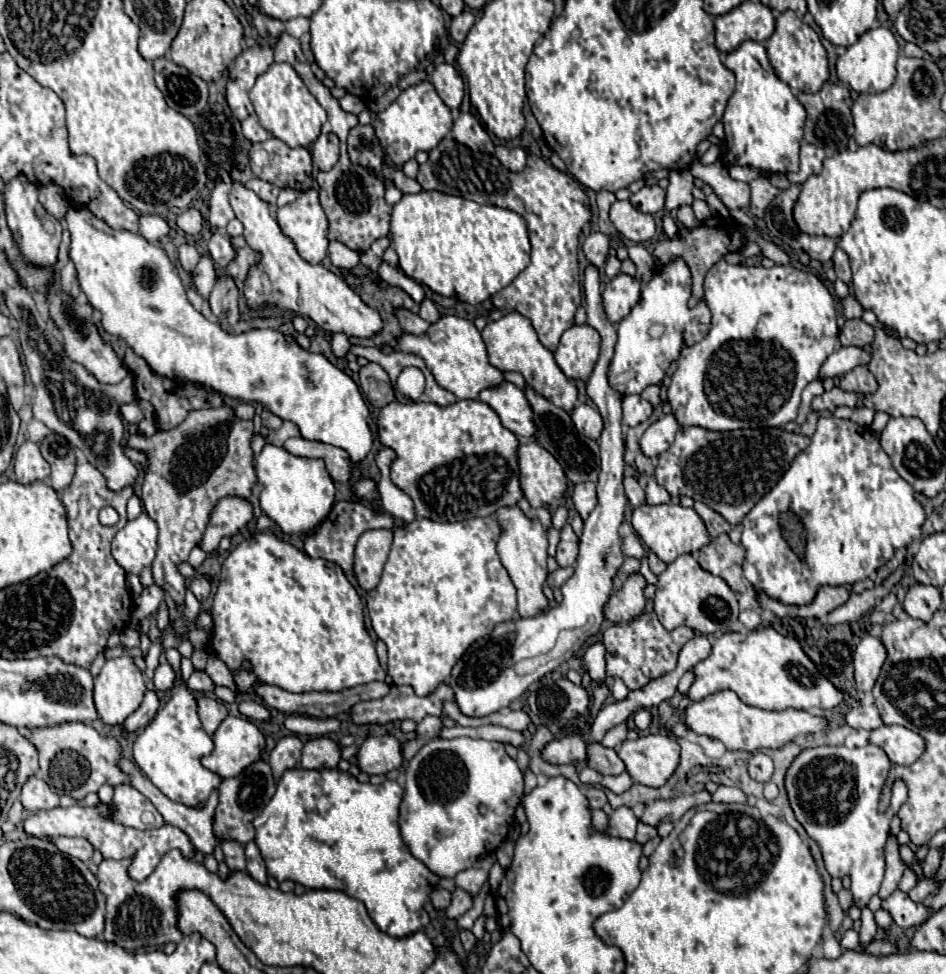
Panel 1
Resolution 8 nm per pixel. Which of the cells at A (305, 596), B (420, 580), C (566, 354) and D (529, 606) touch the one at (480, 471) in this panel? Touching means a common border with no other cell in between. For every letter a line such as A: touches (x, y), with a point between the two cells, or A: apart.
A: apart
B: touches (455, 521)
C: apart
D: touches (503, 507)

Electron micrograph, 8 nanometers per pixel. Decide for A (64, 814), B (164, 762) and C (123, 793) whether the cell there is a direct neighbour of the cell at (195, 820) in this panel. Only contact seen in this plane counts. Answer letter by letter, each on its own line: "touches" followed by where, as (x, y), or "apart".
A: touches (184, 833)
B: touches (160, 789)
C: touches (149, 800)

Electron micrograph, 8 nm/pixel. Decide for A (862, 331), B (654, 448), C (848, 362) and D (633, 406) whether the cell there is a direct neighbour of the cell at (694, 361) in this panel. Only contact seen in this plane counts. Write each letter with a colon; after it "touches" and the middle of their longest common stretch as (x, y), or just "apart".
A: touches (837, 337)
B: touches (676, 419)
C: touches (824, 360)
D: apart

